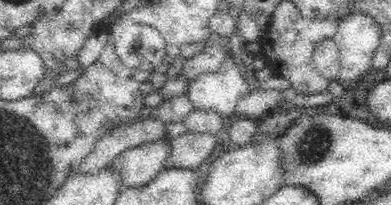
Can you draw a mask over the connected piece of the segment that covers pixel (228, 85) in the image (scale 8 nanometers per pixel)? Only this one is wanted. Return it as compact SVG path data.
M227 60L218 73L203 73L189 83L184 95L192 111L214 113L229 121L236 117L237 100L250 90L251 87L242 82L235 63Z

